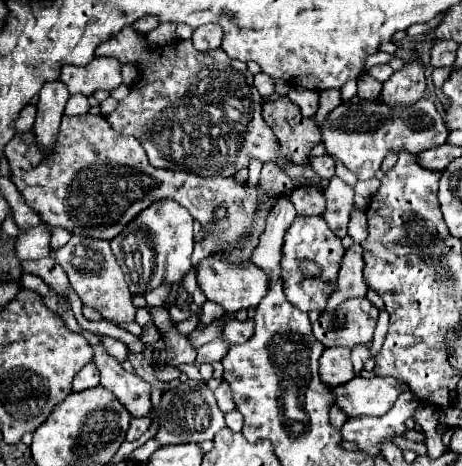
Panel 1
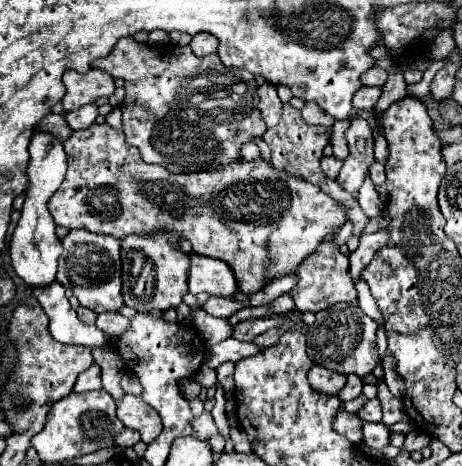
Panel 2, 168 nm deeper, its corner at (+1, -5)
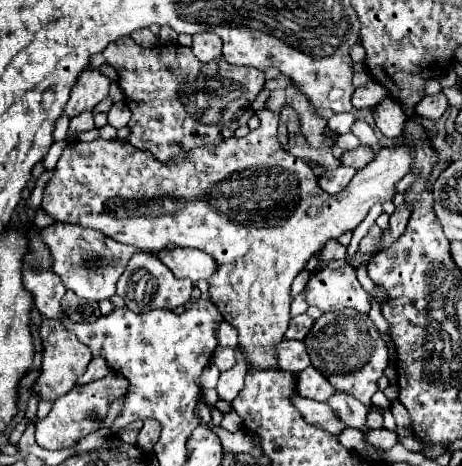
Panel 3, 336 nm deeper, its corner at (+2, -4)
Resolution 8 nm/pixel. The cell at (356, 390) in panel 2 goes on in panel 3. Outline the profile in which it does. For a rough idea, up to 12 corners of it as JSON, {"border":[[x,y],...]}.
{"border":[[335,393],[329,407],[345,427],[367,433],[367,407]]}

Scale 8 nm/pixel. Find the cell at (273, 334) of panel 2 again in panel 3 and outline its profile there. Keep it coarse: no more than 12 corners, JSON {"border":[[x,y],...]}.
{"border":[[307,313],[293,317],[285,339],[303,341],[315,319]]}

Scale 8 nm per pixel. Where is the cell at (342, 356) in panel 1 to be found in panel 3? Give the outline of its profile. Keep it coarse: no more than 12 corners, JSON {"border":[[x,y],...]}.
{"border":[[315,367],[297,375],[297,393],[327,401],[335,391]]}

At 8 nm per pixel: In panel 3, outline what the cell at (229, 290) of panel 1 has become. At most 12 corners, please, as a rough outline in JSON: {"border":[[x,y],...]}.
{"border":[[161,249],[175,277],[209,279],[217,265],[201,249]]}

